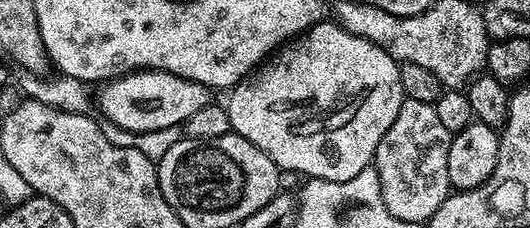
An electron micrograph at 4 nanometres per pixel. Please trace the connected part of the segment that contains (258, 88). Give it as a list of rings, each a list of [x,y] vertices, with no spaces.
[[[324,19],[318,25],[312,25],[307,32],[300,33],[290,43],[282,46],[254,74],[254,77],[256,77],[252,85],[240,83],[234,86],[229,93],[231,98],[225,101],[225,108],[229,115],[231,132],[236,133],[239,137],[249,139],[249,143],[253,143],[258,149],[265,151],[265,155],[269,155],[269,159],[273,159],[273,163],[278,165],[280,170],[287,171],[287,169],[292,169],[295,173],[304,173],[304,178],[317,181],[348,181],[353,179],[353,175],[357,175],[374,162],[377,147],[381,143],[381,139],[385,139],[385,131],[389,131],[389,127],[393,127],[393,119],[397,119],[397,111],[401,111],[405,94],[401,87],[400,62],[396,61],[390,53],[386,53],[377,43],[373,43],[364,37],[353,35],[349,31],[345,31],[342,25],[330,20]]]

